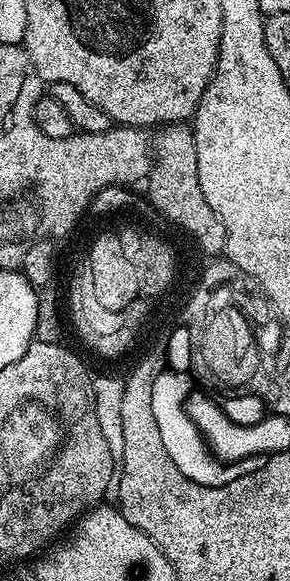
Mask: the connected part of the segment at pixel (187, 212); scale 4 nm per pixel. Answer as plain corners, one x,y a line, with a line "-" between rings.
186,123
164,124
154,133
153,139
159,143
159,162
155,168
152,196
156,204
167,212
172,219
177,219
184,227
191,228
199,235
200,247
198,251
222,253
227,247
227,235
221,218
205,202
205,194
201,194
201,187
195,179
195,151
197,142
194,131

